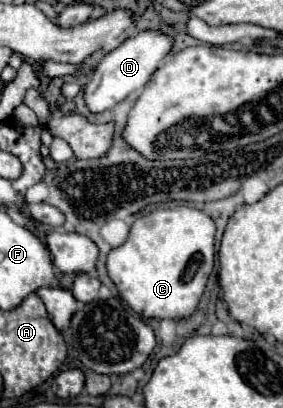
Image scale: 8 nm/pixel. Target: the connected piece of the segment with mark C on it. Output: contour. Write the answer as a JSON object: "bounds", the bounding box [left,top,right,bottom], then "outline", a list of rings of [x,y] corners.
{"bounds":[108,207,214,319],"outline":[[[192,207],[158,209],[134,221],[124,245],[108,253],[108,275],[120,297],[146,319],[188,319],[214,269],[214,221]]]}

